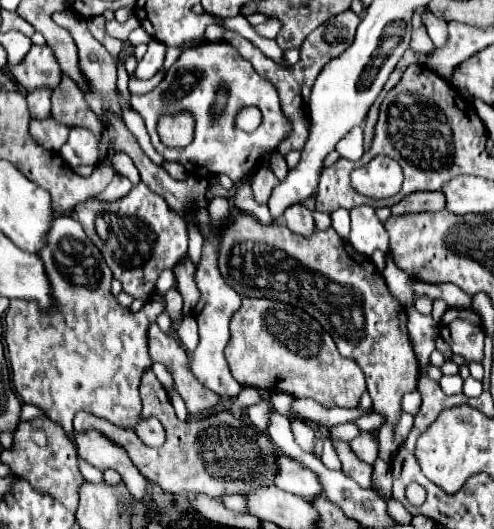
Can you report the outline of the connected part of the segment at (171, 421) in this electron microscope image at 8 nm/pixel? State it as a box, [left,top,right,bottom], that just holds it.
[74,371,278,497]

